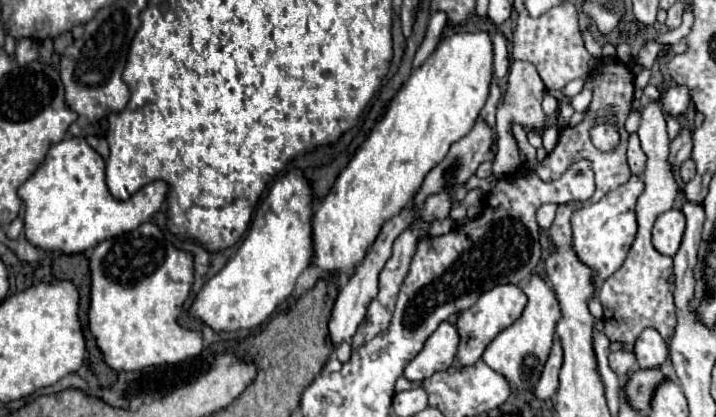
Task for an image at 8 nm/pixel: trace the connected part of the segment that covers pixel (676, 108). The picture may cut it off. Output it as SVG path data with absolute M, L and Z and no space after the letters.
M672 85L664 95L662 95L662 109L670 113L672 117L682 115L688 105L690 105L690 91L684 85Z

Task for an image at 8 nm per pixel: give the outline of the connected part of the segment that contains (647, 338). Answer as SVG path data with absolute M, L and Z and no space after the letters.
M646 329L636 339L634 355L640 369L654 369L654 367L660 367L668 359L668 347L664 339L658 335L658 331Z

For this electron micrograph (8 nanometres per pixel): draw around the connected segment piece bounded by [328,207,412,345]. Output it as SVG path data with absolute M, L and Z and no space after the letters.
M404 207L396 217L388 219L388 221L382 225L380 235L376 237L376 241L374 241L372 247L368 249L366 257L364 257L362 263L356 267L354 275L352 275L352 277L346 281L346 285L340 289L338 299L336 299L336 303L334 303L334 309L332 309L332 311L336 311L336 315L332 313L330 325L328 325L330 337L332 337L332 343L334 343L334 345L352 339L354 331L356 331L358 325L362 323L362 319L364 319L364 315L366 315L366 307L370 305L370 301L372 301L374 295L378 293L378 275L380 275L384 263L386 263L386 261L390 259L390 255L392 255L392 245L394 245L394 241L400 237L400 233L408 229L410 223L412 223L412 209L410 209L410 207Z

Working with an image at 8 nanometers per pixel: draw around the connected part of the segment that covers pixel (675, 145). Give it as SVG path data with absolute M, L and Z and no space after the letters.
M682 129L682 133L670 143L670 155L668 163L672 171L678 171L684 161L688 161L692 155L692 133L688 129Z

